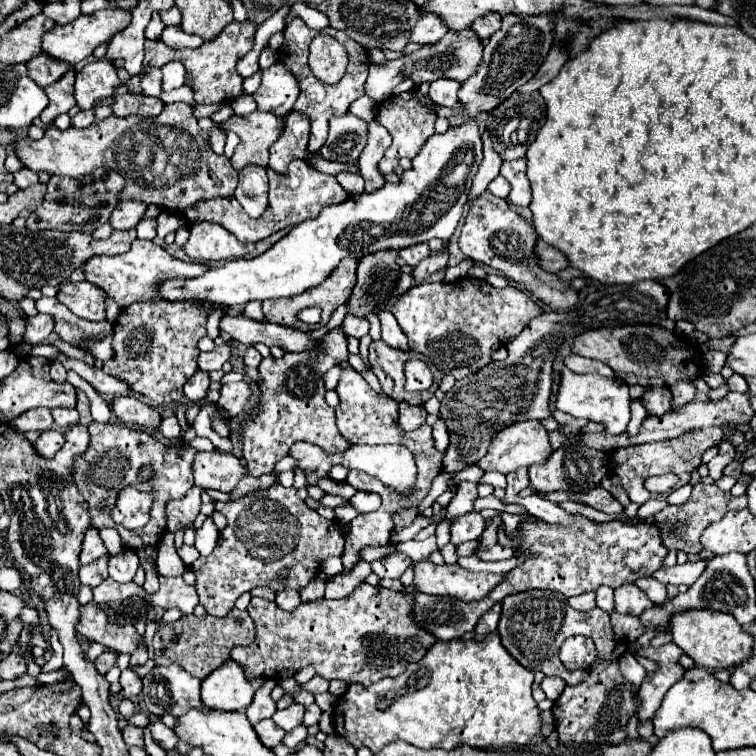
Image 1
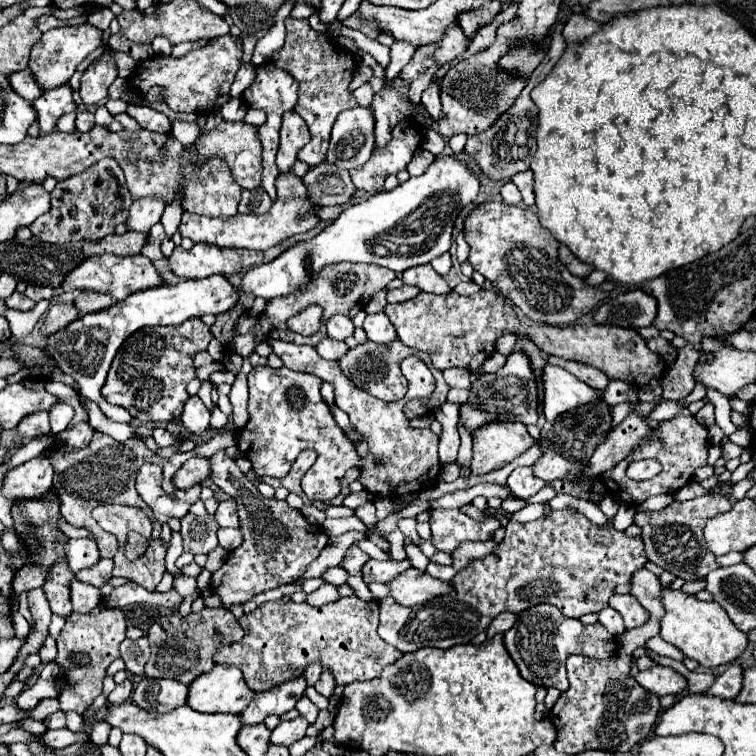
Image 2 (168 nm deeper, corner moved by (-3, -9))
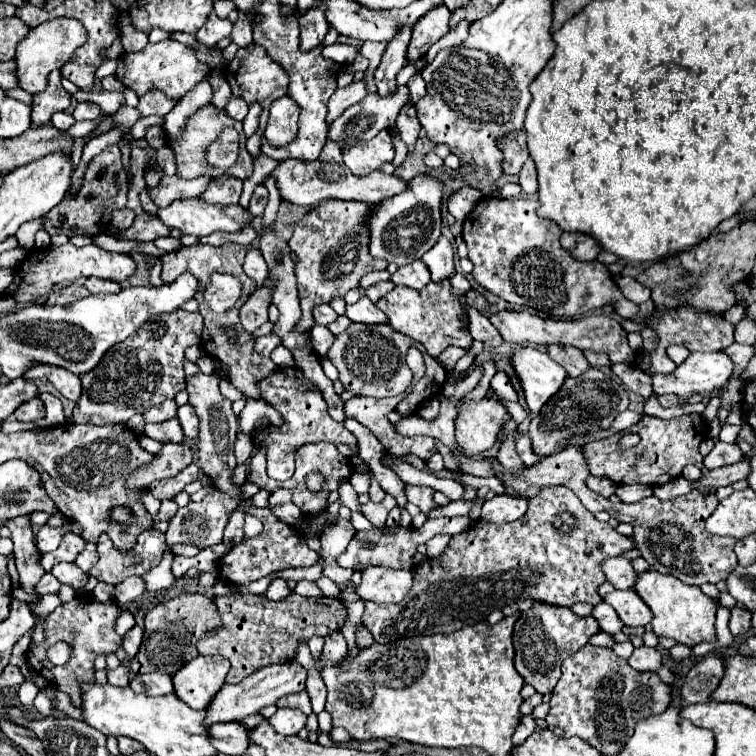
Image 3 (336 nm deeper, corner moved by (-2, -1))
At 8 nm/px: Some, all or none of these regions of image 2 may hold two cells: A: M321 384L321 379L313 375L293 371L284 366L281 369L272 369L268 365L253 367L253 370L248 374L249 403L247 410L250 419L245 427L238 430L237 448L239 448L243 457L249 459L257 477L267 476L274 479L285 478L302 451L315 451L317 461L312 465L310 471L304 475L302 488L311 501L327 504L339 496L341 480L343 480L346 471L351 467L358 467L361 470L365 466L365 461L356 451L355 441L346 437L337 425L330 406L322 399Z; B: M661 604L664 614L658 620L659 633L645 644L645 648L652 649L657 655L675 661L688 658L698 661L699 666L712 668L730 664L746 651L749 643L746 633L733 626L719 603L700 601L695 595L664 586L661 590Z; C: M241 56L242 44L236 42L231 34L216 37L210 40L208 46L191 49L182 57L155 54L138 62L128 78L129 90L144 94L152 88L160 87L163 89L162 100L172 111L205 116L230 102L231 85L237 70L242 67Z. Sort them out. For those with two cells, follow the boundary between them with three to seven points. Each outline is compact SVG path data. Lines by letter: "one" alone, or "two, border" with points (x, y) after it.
A: one
B: two, border (658, 633), (664, 640), (676, 646), (686, 657)
C: one

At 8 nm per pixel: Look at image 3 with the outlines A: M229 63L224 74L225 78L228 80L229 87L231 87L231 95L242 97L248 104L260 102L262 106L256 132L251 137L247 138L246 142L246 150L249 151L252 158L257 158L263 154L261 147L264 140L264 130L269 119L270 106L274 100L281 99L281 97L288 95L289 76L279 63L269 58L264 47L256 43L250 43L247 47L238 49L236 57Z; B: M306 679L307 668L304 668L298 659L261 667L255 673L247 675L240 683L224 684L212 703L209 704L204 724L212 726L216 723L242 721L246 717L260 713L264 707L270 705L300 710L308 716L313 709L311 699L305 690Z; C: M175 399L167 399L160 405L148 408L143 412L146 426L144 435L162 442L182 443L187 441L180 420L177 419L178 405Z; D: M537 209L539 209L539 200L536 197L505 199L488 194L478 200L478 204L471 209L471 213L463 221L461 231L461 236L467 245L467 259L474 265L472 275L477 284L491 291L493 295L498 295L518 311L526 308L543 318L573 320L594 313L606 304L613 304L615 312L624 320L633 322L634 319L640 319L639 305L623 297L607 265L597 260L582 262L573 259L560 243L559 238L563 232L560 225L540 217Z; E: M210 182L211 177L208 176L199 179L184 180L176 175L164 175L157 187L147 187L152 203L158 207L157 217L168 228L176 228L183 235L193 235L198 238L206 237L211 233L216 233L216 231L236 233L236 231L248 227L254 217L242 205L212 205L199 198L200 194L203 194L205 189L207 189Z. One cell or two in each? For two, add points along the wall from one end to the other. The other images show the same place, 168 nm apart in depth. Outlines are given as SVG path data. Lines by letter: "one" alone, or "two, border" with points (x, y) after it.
A: one
B: two, border (304, 690), (285, 695), (278, 704)
C: two, border (176, 417), (174, 416), (163, 422), (148, 422), (146, 424)
D: one
E: two, border (198, 197), (178, 198), (158, 209)

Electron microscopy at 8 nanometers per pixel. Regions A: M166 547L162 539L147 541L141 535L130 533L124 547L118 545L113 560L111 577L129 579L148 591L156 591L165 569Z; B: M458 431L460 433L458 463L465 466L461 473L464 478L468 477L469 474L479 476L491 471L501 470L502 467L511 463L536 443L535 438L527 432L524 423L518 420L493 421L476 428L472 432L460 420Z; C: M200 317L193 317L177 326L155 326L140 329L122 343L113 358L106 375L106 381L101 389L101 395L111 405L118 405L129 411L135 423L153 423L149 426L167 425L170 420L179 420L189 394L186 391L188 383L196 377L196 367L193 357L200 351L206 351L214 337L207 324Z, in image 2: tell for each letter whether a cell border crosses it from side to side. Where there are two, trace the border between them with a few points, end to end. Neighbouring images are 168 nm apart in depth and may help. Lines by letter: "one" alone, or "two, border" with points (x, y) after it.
A: two, border (150, 542), (142, 554), (135, 559), (127, 558), (124, 555), (124, 547)
B: two, border (472, 432), (469, 466), (471, 473)
C: one

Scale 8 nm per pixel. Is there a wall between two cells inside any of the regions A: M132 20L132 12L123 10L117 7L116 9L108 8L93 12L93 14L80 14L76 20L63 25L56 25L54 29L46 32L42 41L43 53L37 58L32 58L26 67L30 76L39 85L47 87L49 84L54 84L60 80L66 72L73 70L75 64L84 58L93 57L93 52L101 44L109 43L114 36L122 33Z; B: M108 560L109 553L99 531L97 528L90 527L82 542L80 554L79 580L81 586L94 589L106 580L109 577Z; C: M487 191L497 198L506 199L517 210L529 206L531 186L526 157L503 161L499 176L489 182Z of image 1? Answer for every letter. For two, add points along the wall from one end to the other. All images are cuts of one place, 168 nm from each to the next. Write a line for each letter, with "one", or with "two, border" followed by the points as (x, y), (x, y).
A: two, border (43, 53), (45, 52), (57, 59), (62, 59), (73, 66)
B: two, border (108, 557), (98, 557), (90, 563), (81, 565)
C: two, border (499, 175), (508, 182), (509, 192), (506, 198)

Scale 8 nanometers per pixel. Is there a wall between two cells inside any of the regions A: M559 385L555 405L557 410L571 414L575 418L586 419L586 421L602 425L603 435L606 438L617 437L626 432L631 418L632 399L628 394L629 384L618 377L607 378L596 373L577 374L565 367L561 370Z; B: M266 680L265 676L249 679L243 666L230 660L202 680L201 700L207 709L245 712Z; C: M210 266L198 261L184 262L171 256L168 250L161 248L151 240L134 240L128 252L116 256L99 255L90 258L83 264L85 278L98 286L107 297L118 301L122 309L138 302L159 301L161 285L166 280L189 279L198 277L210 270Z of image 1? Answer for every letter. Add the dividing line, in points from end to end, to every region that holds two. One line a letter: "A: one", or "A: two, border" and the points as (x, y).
A: one
B: one
C: one

